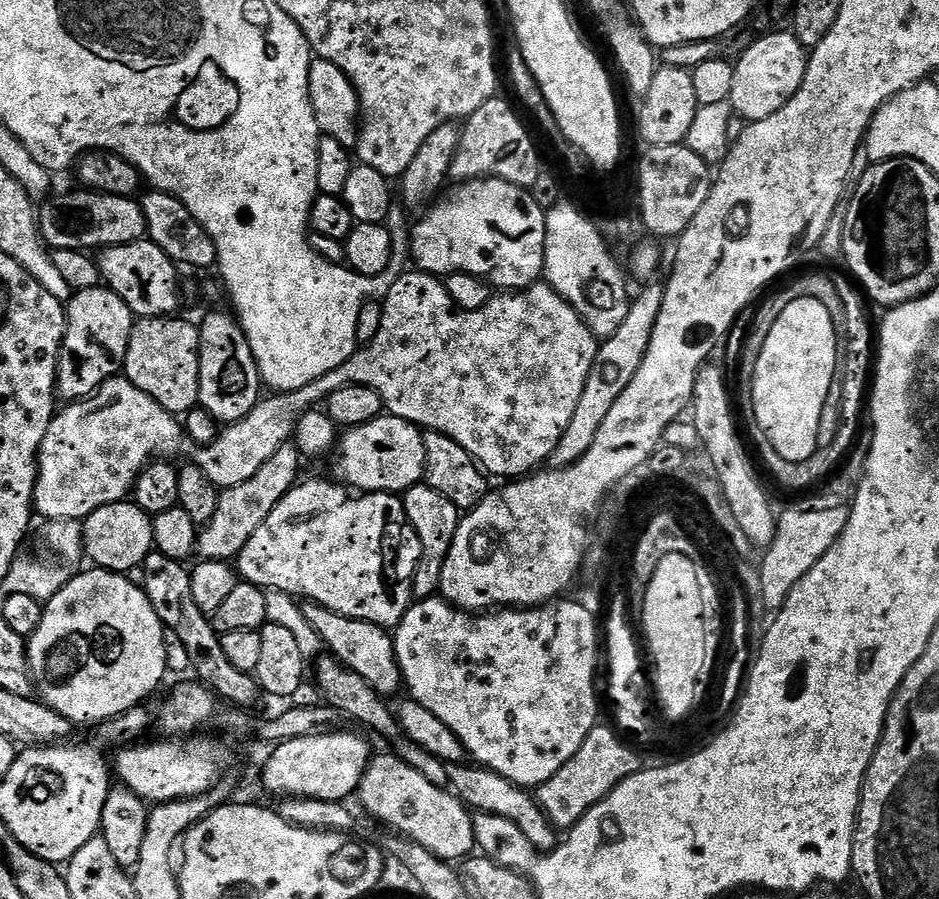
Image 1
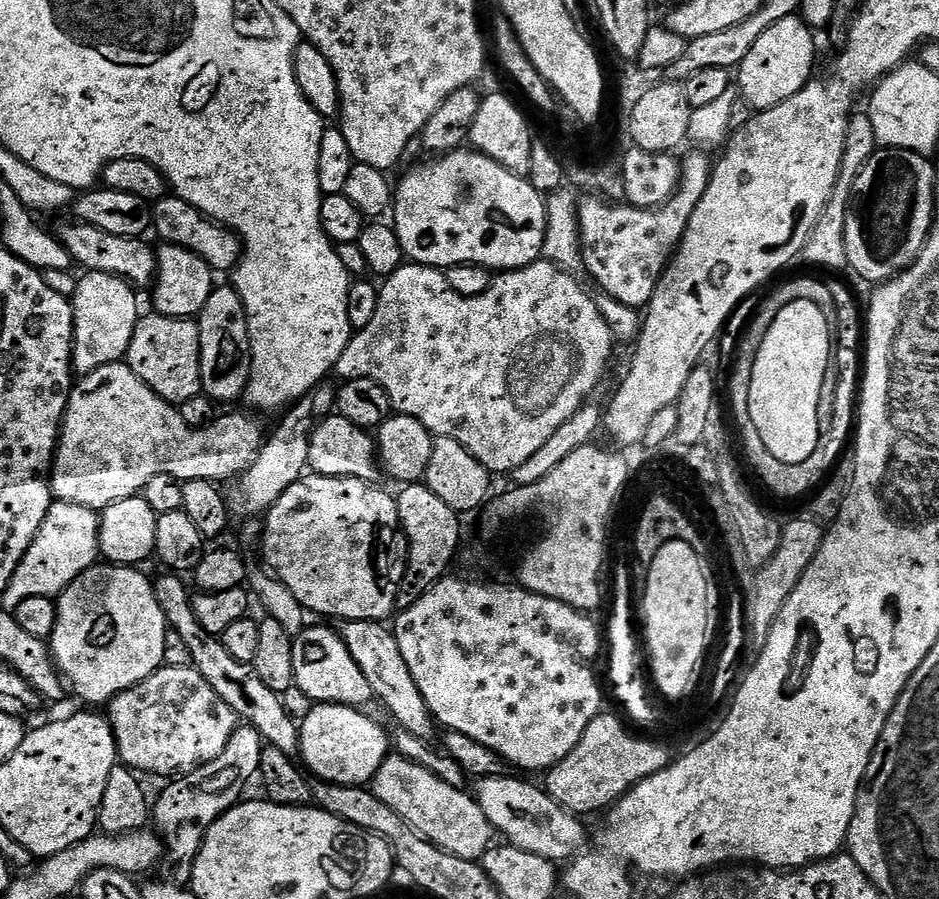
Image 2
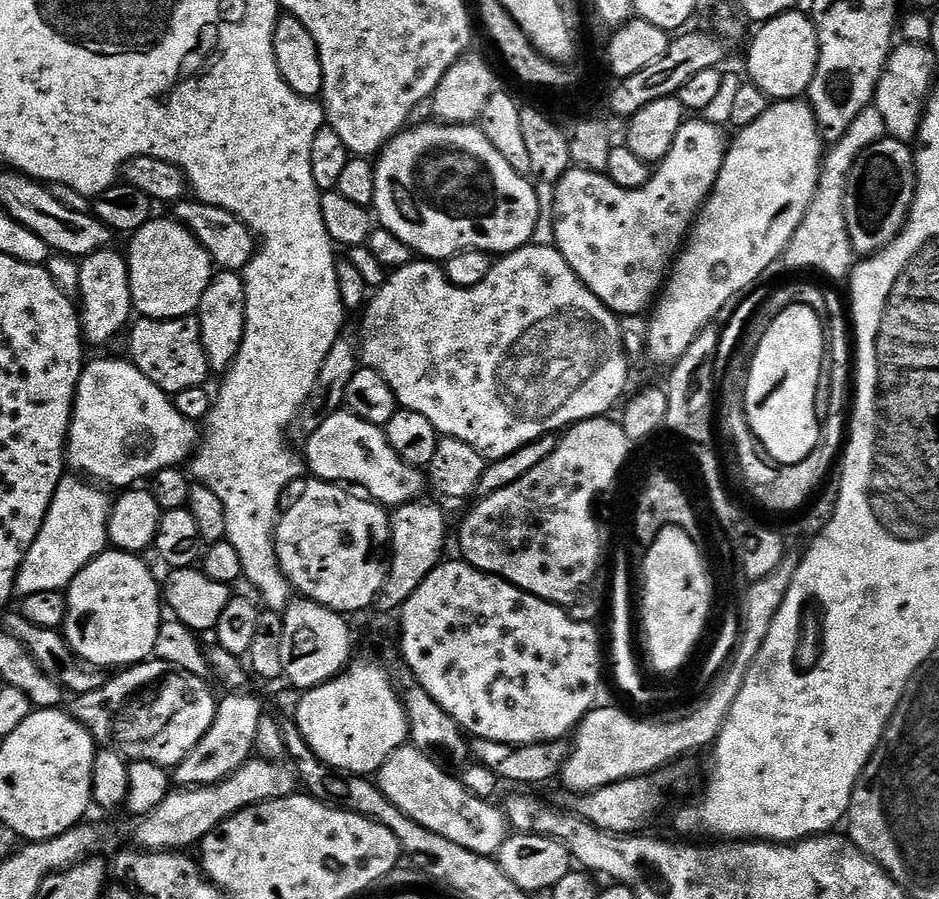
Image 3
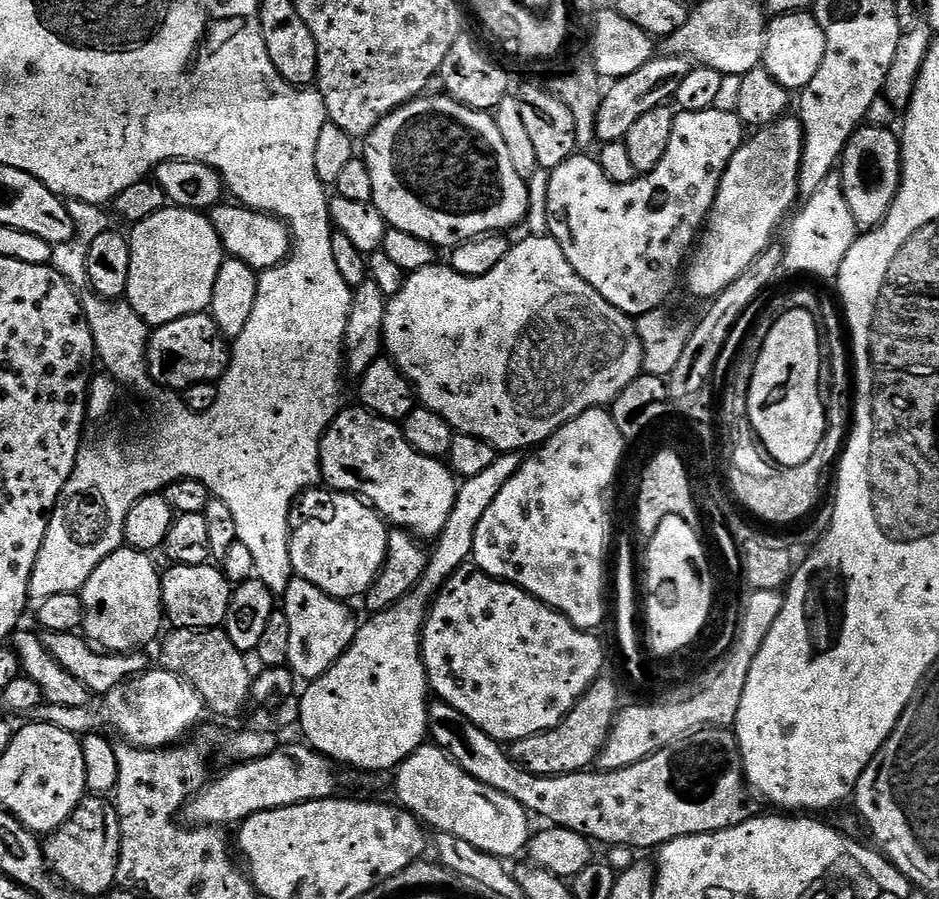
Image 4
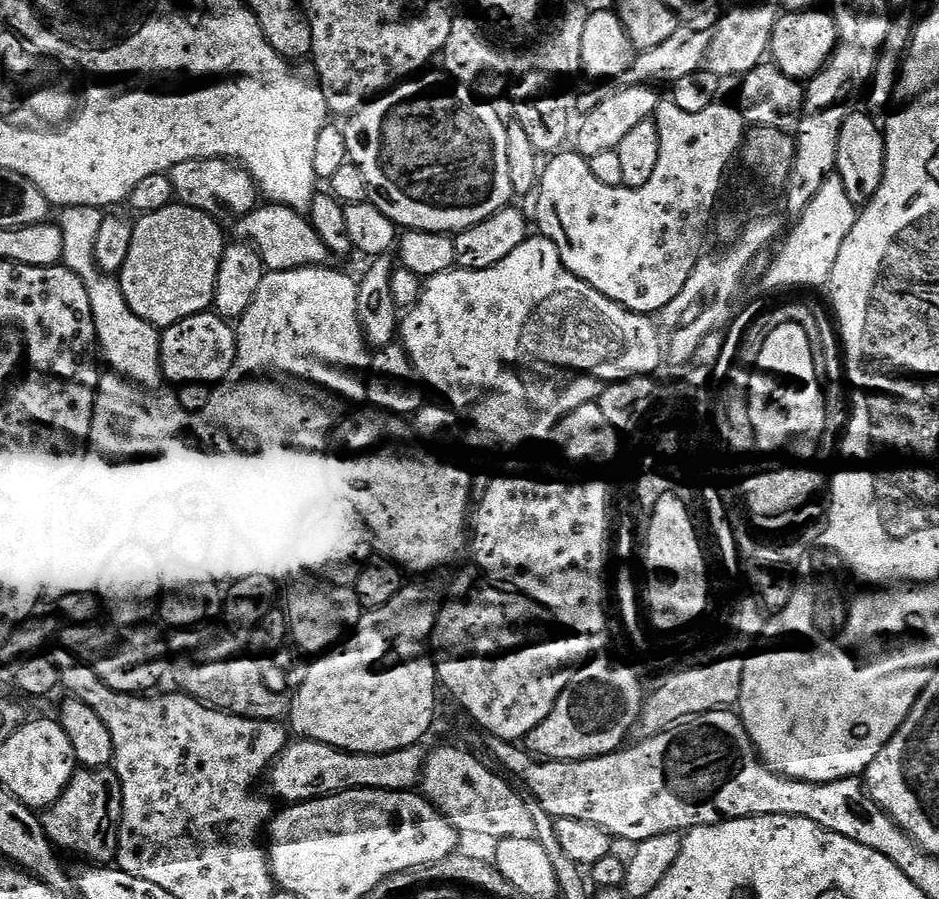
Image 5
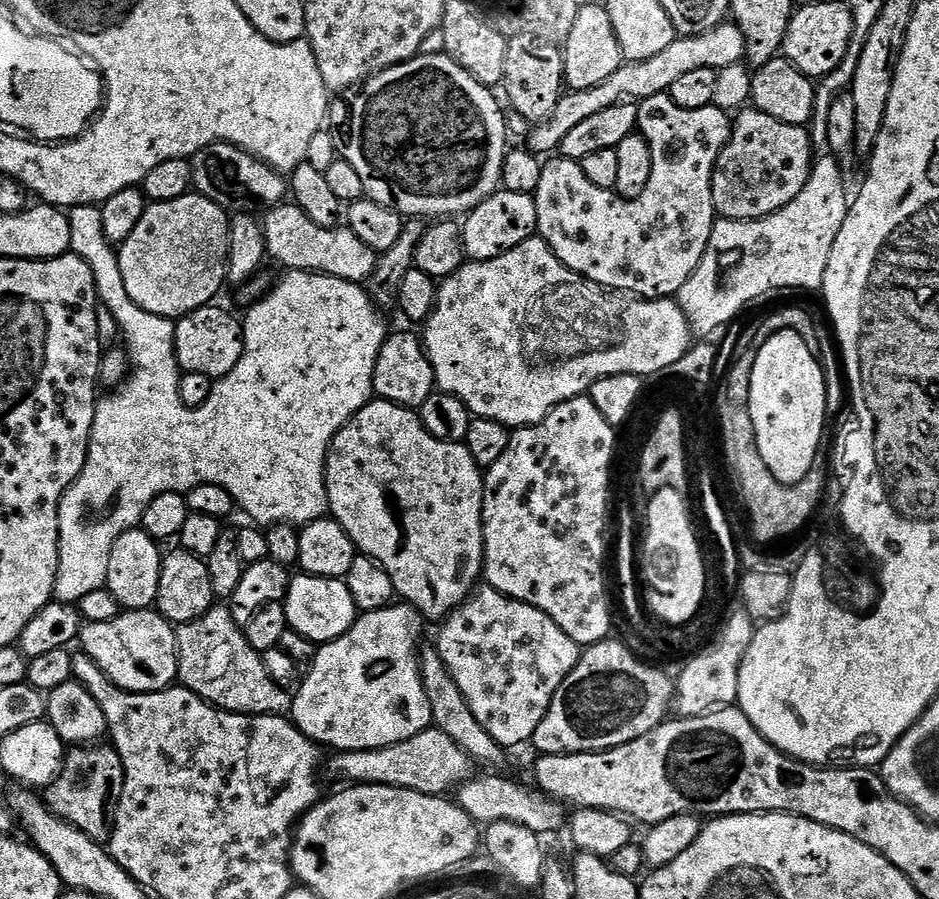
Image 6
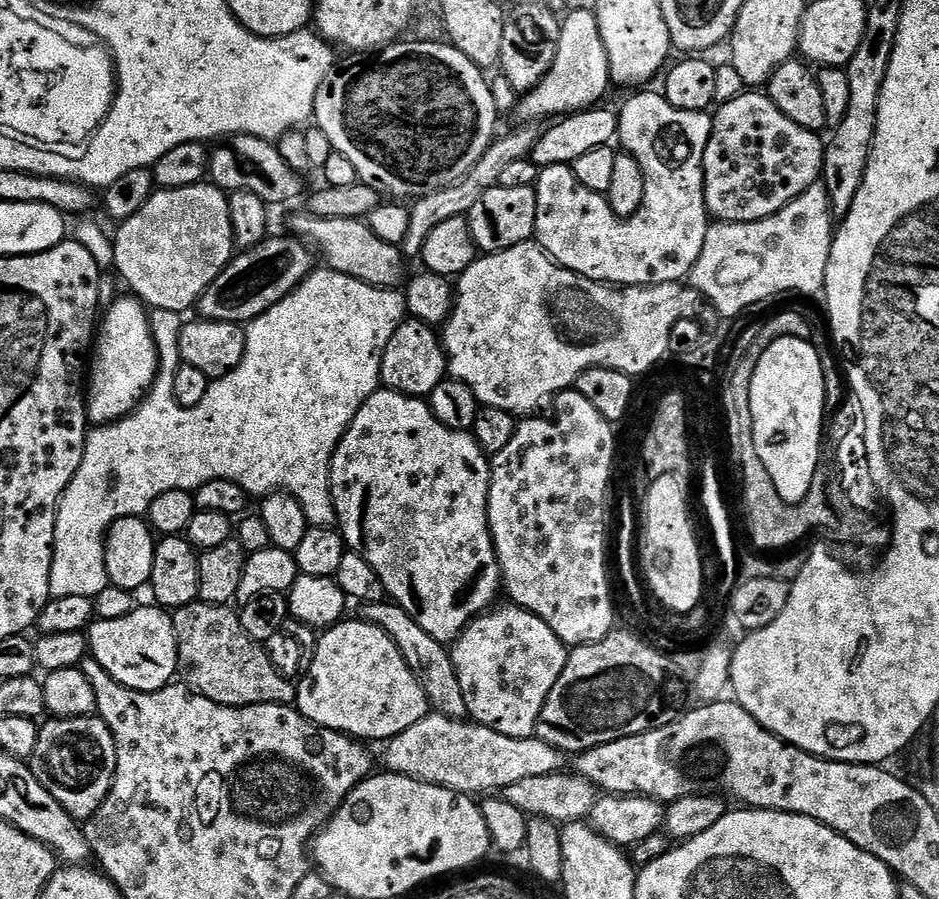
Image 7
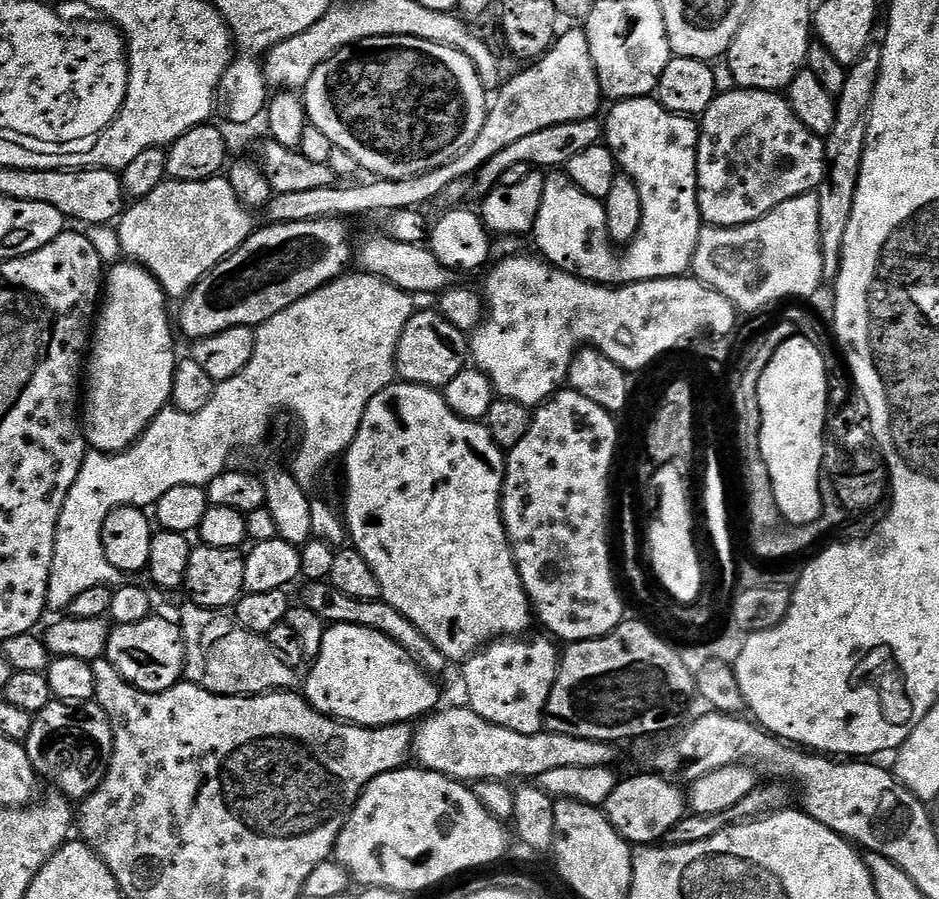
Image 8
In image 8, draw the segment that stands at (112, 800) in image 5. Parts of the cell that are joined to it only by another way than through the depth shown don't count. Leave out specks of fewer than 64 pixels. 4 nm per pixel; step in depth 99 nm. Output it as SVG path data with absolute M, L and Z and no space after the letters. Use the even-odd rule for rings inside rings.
M53 698L46 710L32 717L30 734L23 741L37 777L49 780L59 795L73 802L82 802L106 778L112 757L112 727L106 710L95 699L72 703Z

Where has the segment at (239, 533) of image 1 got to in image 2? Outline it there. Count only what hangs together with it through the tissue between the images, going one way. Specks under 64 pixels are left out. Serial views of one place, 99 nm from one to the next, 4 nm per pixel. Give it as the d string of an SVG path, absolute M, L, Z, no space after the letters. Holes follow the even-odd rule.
M328 382L311 388L295 404L291 405L283 413L280 425L276 429L267 433L266 439L260 445L260 450L256 454L256 461L253 462L239 477L240 485L236 488L236 493L230 496L230 512L233 517L248 516L244 518L261 517L267 513L269 508L294 486L309 471L308 459L310 458L310 438L312 431L319 426L322 421L333 415L336 407L336 388L328 385Z

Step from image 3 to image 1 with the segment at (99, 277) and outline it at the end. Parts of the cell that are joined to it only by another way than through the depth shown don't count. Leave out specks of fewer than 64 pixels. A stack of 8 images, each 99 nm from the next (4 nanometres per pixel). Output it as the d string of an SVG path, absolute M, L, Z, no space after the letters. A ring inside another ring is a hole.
M107 286L73 291L66 315L68 324L64 327L64 347L56 371L56 390L61 401L75 402L93 396L106 381L123 373L134 317L130 306Z

